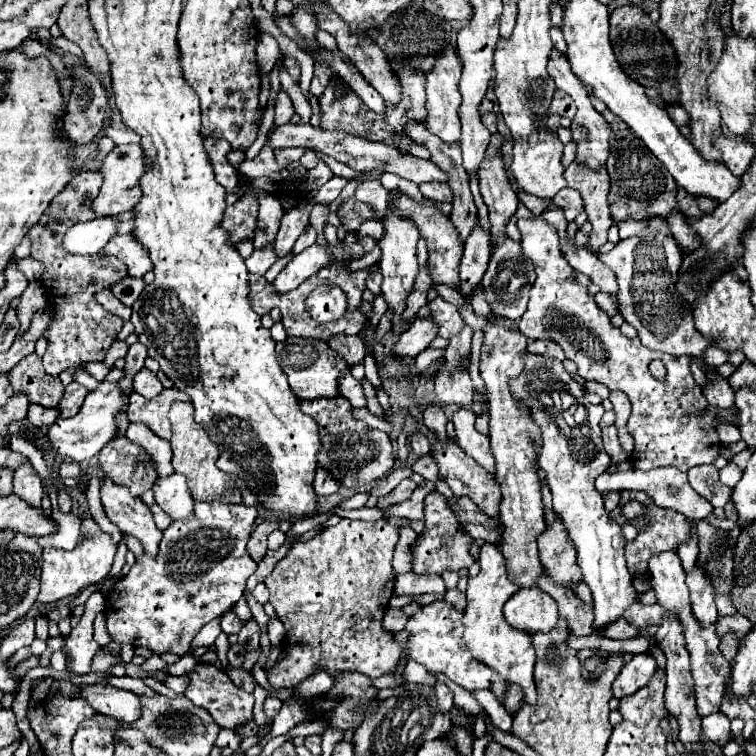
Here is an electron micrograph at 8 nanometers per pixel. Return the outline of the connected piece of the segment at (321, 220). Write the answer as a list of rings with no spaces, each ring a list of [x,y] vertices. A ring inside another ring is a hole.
[[[314,205],[314,209],[312,209],[312,213],[310,213],[310,225],[316,229],[316,233],[318,233],[318,239],[316,239],[316,243],[324,243],[324,245],[330,245],[328,241],[326,241],[326,237],[324,237],[324,229],[326,229],[326,225],[328,225],[328,215],[330,215],[330,209],[326,207],[326,205]]]

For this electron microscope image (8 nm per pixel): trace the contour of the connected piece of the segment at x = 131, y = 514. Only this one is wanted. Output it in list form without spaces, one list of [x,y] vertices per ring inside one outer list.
[[[104,479],[102,505],[108,519],[118,525],[122,533],[136,537],[148,555],[158,555],[162,531],[154,525],[152,513],[140,497],[132,497],[128,489],[112,485],[110,479]]]

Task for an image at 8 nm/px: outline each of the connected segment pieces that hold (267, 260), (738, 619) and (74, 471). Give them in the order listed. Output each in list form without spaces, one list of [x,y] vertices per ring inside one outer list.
[[[266,247],[264,251],[254,251],[244,263],[246,263],[246,267],[248,267],[248,273],[264,275],[274,261],[276,261],[276,255],[274,255],[272,247]]]
[[[736,613],[736,615],[730,615],[730,617],[720,617],[718,619],[720,627],[716,631],[720,631],[720,637],[728,635],[728,633],[736,633],[736,639],[738,639],[738,645],[744,645],[744,639],[746,635],[752,631],[754,623],[750,619],[746,619],[744,615]]]
[[[64,461],[62,465],[60,465],[60,469],[58,469],[58,473],[60,473],[60,477],[62,479],[68,479],[68,477],[78,477],[80,475],[80,465],[78,463],[72,463],[72,461]]]

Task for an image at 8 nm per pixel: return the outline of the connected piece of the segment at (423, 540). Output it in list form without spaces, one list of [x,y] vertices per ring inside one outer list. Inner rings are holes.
[[[432,491],[424,499],[424,531],[418,535],[418,541],[412,545],[412,573],[416,575],[442,575],[444,571],[460,569],[460,567],[470,567],[474,559],[468,553],[470,537],[460,533],[456,515],[448,507],[448,501],[444,495],[438,491]]]

